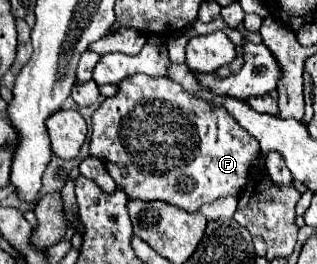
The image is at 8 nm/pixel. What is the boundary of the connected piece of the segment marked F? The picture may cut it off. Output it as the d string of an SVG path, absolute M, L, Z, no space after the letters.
M134 75L118 83L118 93L106 99L92 115L90 157L96 157L106 167L108 175L128 195L140 201L166 201L186 211L198 211L204 203L218 197L238 197L248 181L248 169L260 155L258 141L234 121L234 117L196 93L186 91L172 79Z

